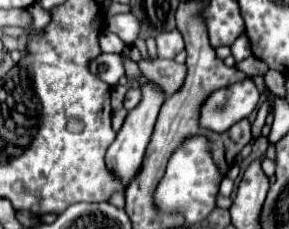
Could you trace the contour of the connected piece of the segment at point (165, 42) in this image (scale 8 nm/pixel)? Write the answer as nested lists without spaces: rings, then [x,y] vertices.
[[[177,29],[161,33],[157,37],[157,57],[159,59],[173,59],[179,51],[183,51],[183,37]]]

